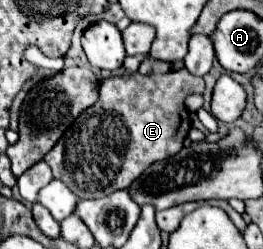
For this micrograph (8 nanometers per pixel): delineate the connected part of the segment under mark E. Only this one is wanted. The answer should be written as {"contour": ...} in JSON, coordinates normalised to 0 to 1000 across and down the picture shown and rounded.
{"contour":[[[703,273],[643,281],[635,297],[597,297],[597,305],[536,305],[529,289],[422,305],[384,329],[384,394],[376,394],[384,458],[369,450],[369,426],[308,450],[163,643],[194,667],[202,715],[262,747],[293,795],[392,795],[407,779],[468,763],[582,651],[665,627],[696,594],[696,562],[726,514],[726,474],[703,426],[703,394],[726,369],[772,378],[772,361],[779,361],[772,313],[734,305]]]}

